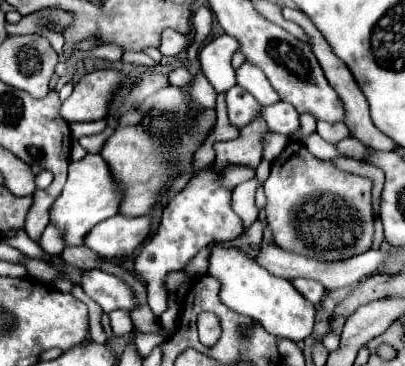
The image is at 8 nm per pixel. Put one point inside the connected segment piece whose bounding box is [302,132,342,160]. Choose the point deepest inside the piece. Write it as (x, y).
(318, 146)

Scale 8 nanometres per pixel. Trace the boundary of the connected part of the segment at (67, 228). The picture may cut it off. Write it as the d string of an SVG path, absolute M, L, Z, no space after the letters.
M86 154L82 160L70 162L68 182L62 194L50 206L50 224L54 224L62 232L66 248L80 246L84 242L86 232L90 232L92 226L118 212L118 202L118 188L110 176L110 170L106 168L106 162L98 154Z

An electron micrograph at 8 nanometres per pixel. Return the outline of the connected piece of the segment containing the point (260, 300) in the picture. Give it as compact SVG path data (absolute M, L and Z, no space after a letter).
M220 242L210 246L208 258L208 276L214 276L220 282L220 300L230 310L258 320L266 332L300 342L312 334L314 326L314 306L292 286L290 280L282 280L266 268L262 268L256 256L246 254L240 248L224 248Z

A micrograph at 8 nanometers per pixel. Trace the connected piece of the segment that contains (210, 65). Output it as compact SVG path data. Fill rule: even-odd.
M222 34L214 38L210 44L206 44L200 52L202 72L218 94L230 90L236 84L234 68L230 64L230 58L236 52L236 48L238 48L238 40L234 36Z

